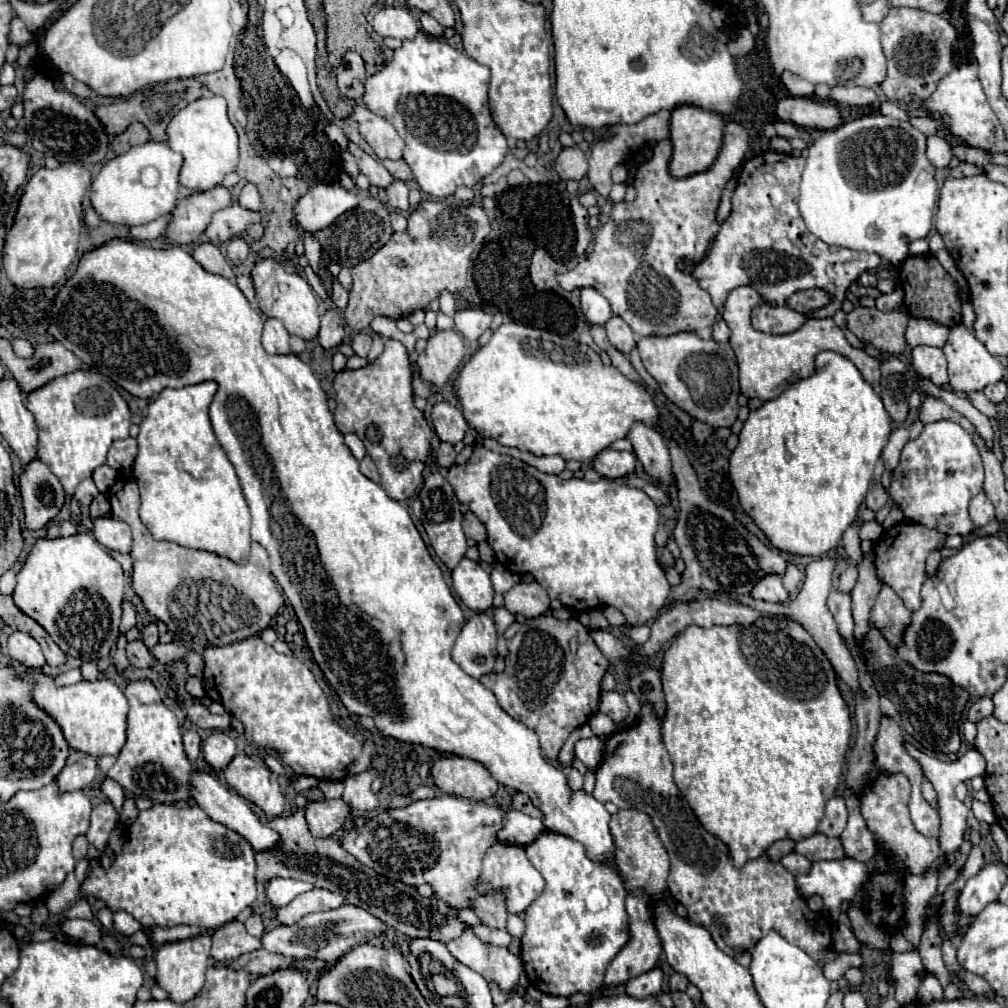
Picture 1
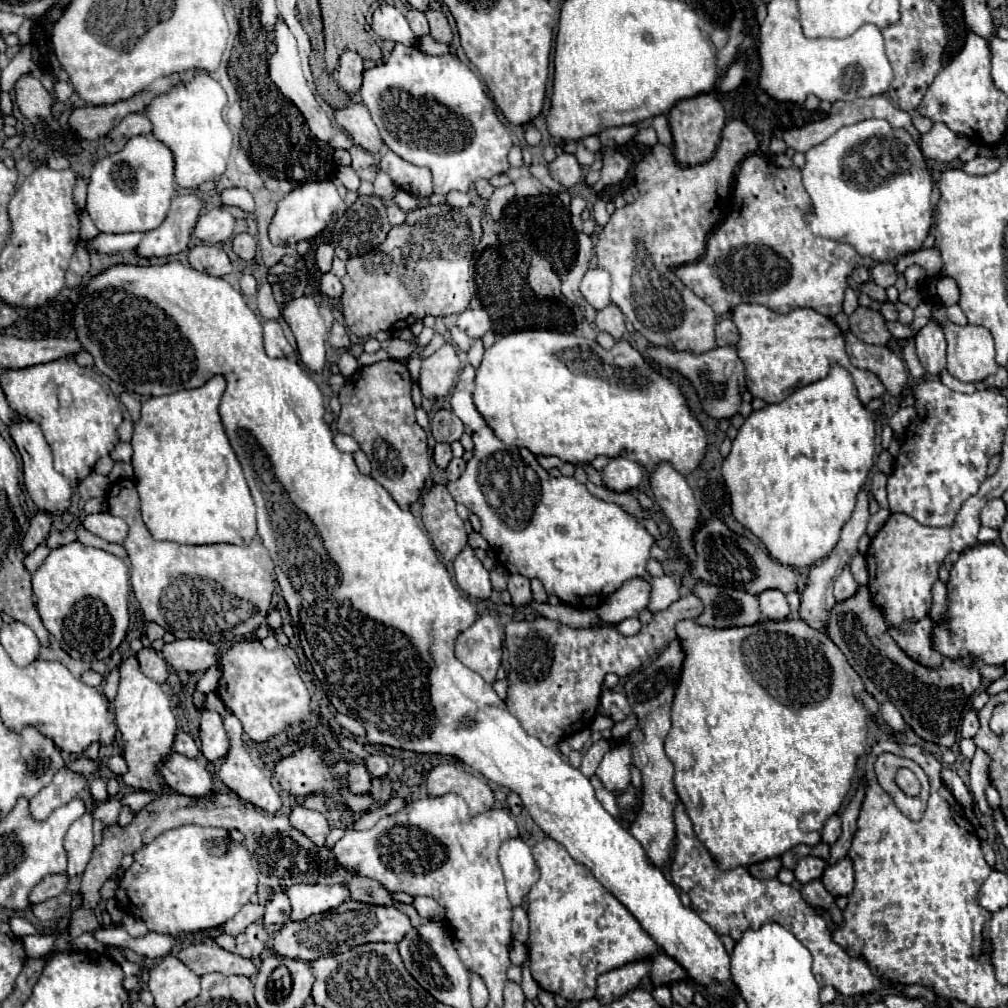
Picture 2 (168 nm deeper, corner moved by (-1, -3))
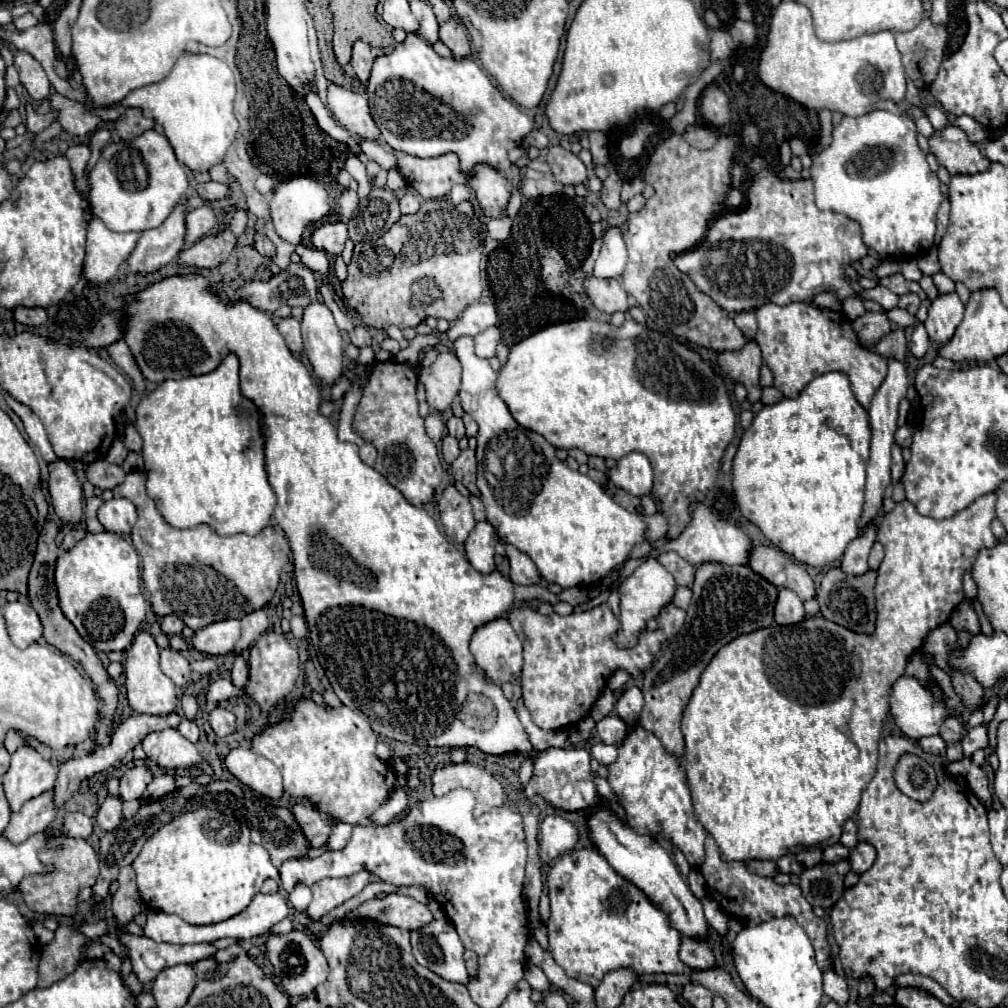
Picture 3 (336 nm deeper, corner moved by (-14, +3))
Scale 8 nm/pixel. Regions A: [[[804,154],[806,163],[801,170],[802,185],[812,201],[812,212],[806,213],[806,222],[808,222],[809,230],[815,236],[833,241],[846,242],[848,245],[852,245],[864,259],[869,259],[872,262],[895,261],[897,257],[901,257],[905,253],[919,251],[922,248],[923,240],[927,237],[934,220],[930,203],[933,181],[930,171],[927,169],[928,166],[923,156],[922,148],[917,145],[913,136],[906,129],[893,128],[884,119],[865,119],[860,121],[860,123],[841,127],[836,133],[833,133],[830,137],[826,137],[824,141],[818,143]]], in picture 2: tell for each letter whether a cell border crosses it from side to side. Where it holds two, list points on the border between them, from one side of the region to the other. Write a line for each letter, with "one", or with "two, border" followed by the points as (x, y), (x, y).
A: one

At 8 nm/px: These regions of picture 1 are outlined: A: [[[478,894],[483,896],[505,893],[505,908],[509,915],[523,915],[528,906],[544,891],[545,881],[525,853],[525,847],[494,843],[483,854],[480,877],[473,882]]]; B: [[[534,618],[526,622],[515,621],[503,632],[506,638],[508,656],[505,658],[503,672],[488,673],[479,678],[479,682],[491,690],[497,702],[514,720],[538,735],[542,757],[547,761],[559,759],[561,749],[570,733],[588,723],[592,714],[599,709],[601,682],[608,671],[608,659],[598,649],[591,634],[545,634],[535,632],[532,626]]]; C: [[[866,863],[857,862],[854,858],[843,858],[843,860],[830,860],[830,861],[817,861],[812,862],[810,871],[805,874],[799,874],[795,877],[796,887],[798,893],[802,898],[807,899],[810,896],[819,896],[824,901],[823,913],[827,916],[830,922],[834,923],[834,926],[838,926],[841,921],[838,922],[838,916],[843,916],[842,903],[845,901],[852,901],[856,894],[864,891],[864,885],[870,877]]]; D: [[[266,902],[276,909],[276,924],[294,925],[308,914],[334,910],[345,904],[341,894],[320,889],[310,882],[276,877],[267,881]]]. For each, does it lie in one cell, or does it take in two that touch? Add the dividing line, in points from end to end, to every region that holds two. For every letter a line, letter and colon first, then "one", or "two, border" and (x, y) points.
A: one
B: one
C: one
D: two, border (316, 887), (296, 895), (288, 903), (276, 909)

